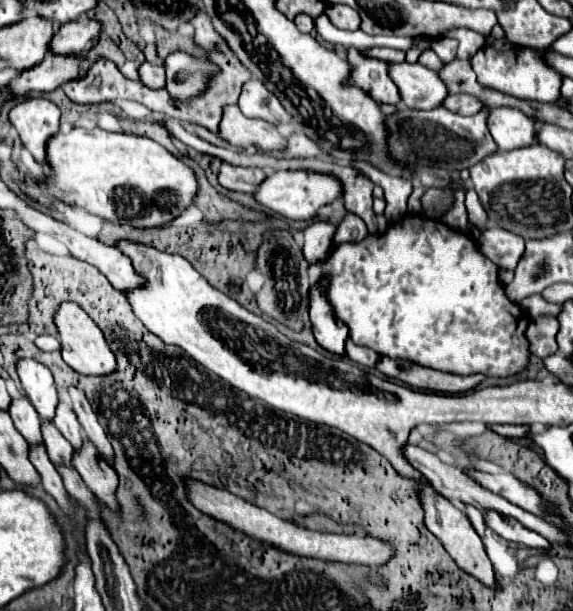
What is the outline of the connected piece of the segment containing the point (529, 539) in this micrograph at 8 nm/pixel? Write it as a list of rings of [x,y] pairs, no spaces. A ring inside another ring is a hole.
[[[483,513],[485,515],[485,523],[489,529],[493,529],[497,535],[515,541],[519,545],[525,547],[533,547],[533,549],[541,549],[541,551],[551,551],[551,543],[547,539],[543,539],[541,535],[525,529],[523,525],[519,525],[519,521],[513,521],[511,517],[501,517],[499,513]]]

